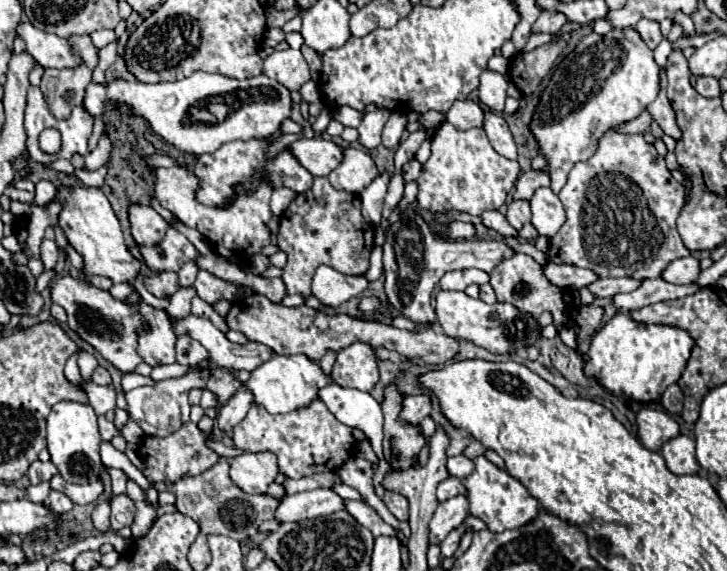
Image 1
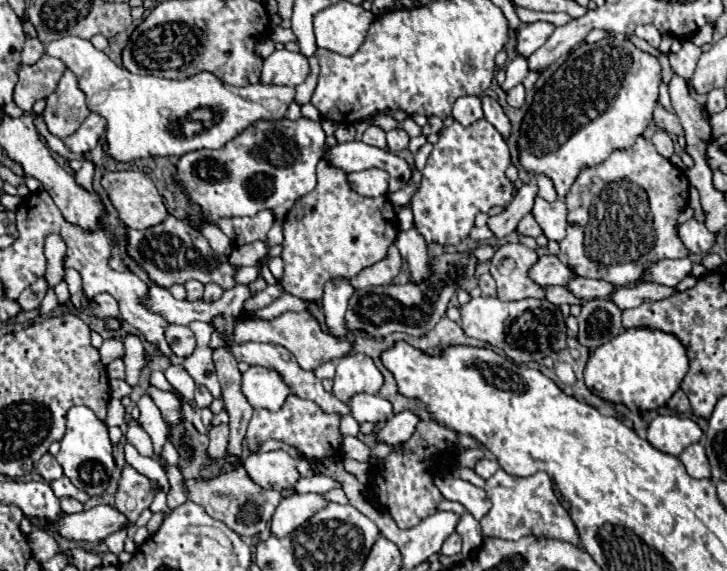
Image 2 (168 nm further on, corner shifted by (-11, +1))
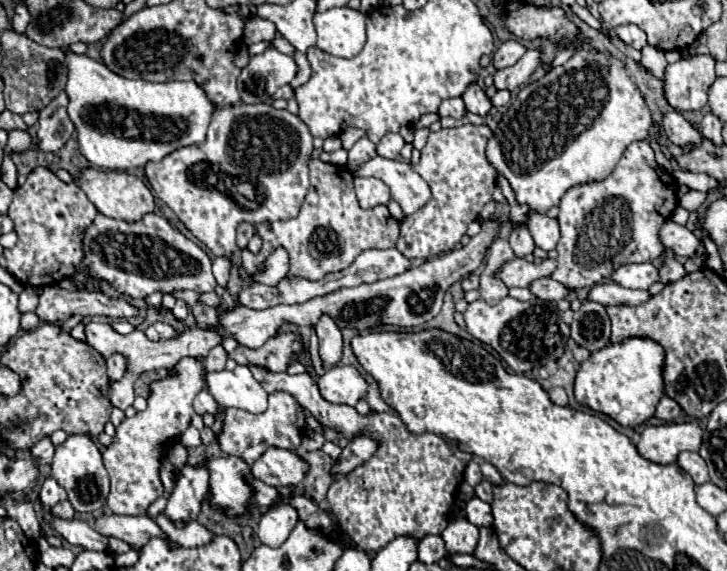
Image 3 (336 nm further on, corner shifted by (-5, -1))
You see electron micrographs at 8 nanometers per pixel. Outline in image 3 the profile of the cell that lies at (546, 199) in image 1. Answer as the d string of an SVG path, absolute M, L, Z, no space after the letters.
M501 174L497 176L497 184L500 186L506 200L510 202L510 208L512 208L510 220L512 220L514 224L516 224L516 222L524 224L524 226L528 228L528 232L532 234L532 238L534 238L534 242L536 242L538 248L542 248L542 250L546 250L546 252L554 250L556 244L558 244L558 238L560 238L558 220L548 218L546 214L534 212L534 210L532 210L530 206L526 206L526 204L518 204L508 180Z

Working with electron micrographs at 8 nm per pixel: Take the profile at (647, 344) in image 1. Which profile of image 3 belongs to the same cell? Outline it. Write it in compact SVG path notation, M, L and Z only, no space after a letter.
M634 336L620 344L608 344L580 364L574 384L576 400L594 412L610 416L622 426L634 428L654 416L656 404L664 396L664 360L664 346L652 338Z

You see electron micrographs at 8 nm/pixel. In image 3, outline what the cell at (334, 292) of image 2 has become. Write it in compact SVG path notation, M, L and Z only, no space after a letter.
M322 314L318 324L314 326L320 340L320 356L326 368L336 366L342 356L342 332L330 318L330 314Z

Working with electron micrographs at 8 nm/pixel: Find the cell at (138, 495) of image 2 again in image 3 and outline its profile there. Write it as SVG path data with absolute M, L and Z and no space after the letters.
M182 358L176 364L176 370L176 378L164 378L150 384L152 394L148 398L148 408L132 418L126 418L116 428L112 444L102 452L104 466L110 474L110 494L106 502L114 514L142 516L148 506L162 496L162 482L158 476L160 456L164 454L168 442L176 434L182 434L190 424L194 414L192 400L204 388L204 370L196 358Z

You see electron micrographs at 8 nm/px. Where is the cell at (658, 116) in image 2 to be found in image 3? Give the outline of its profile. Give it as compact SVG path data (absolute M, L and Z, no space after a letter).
M674 110L664 114L662 128L664 128L666 136L668 136L674 144L678 144L678 146L684 146L684 144L688 144L688 142L694 144L694 146L700 146L700 142L702 142L700 132L694 130L692 124L686 122L686 120L682 118L682 114L678 114L678 112L674 112Z

